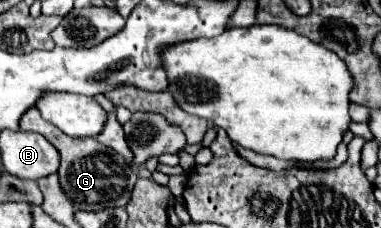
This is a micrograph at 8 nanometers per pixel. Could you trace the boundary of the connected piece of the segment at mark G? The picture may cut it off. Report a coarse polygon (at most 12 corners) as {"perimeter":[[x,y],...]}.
{"perimeter":[[37,108],[21,130],[43,134],[75,210],[127,206],[137,174],[95,138],[71,138]]}

